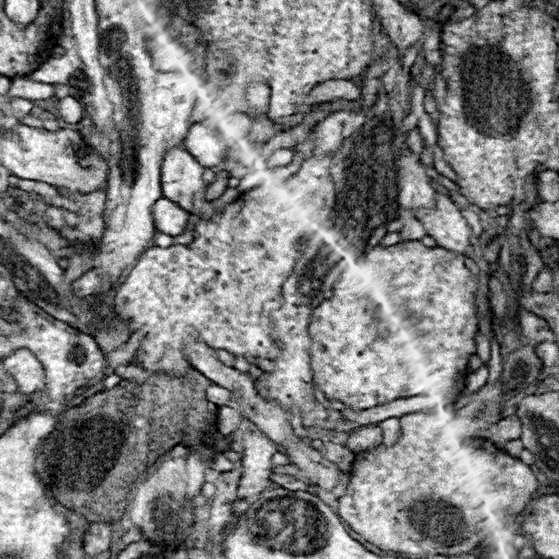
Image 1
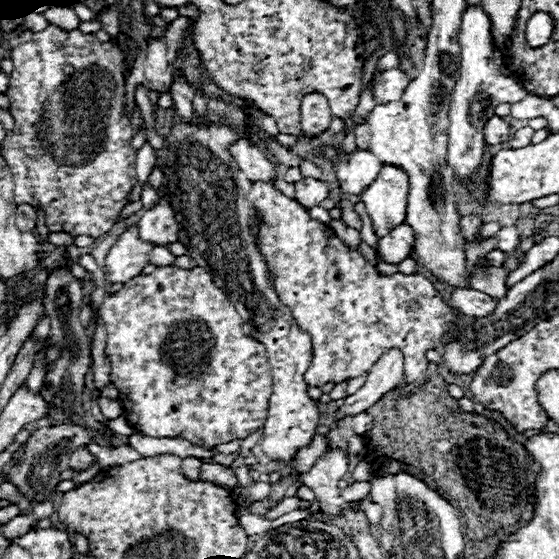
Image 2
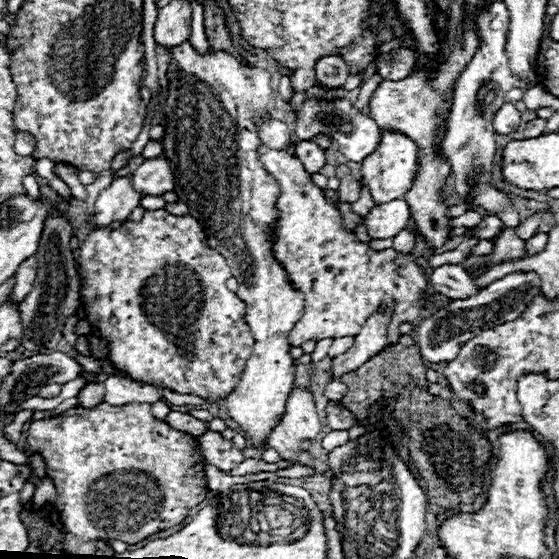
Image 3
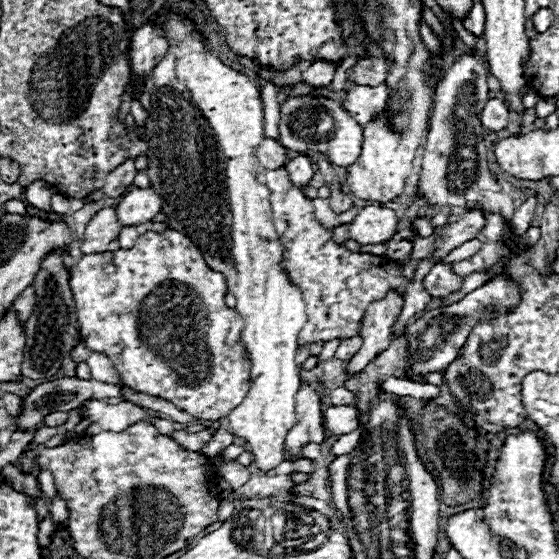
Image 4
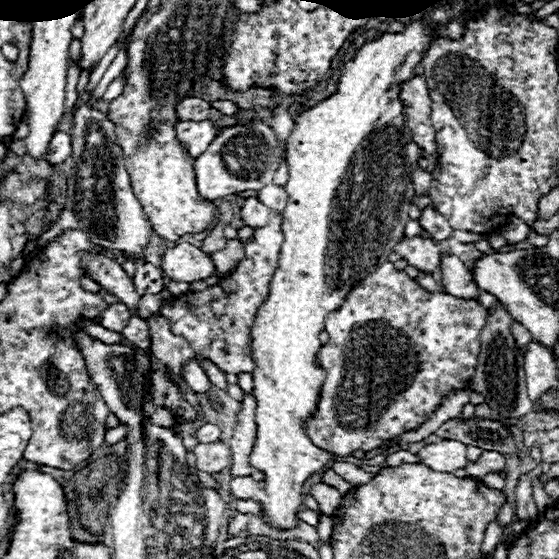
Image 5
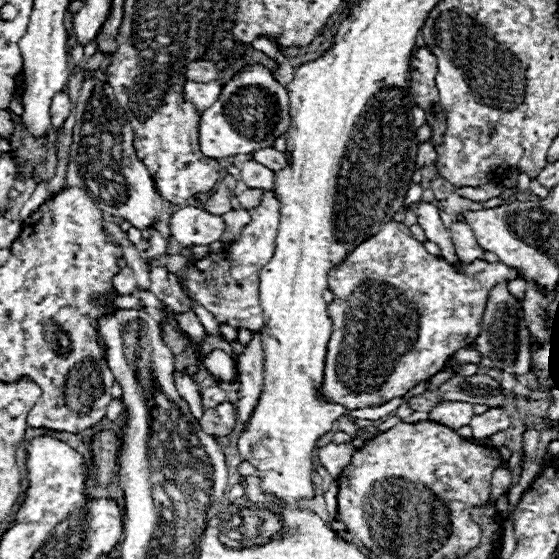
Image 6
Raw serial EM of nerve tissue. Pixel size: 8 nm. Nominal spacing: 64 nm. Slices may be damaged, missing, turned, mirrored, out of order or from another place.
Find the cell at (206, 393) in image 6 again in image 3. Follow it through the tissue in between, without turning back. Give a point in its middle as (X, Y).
(336, 390)

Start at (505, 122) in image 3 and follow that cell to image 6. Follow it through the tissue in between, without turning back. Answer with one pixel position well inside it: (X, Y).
(60, 105)

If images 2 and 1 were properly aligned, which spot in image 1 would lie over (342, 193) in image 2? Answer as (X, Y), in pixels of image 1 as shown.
(224, 163)

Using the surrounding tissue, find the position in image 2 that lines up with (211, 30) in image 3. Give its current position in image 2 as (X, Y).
(195, 79)

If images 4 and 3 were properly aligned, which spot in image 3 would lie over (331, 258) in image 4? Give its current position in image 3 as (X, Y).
(337, 249)

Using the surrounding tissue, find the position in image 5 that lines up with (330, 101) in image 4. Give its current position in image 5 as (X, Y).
(225, 139)

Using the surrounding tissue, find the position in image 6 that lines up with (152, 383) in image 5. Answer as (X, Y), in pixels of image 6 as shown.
(158, 346)

